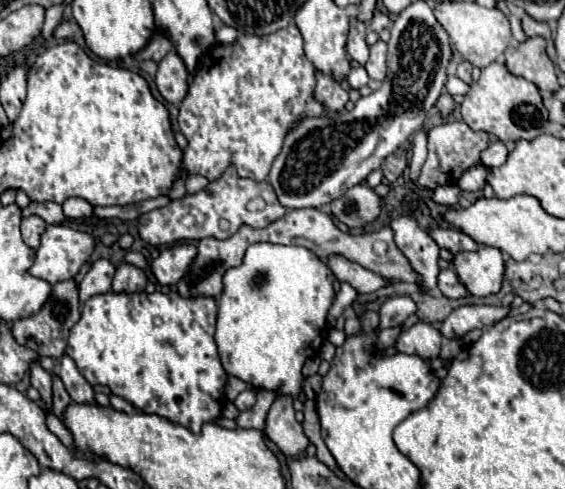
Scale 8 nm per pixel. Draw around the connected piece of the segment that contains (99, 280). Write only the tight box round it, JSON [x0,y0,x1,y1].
[79,258,115,302]

